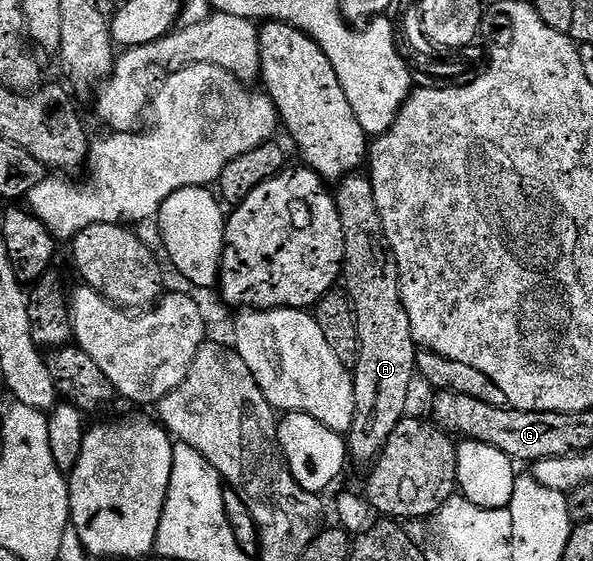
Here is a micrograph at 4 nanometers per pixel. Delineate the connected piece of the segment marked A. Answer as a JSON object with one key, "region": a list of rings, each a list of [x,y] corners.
{"region":[[[359,172],[349,174],[337,185],[334,202],[340,212],[340,224],[344,228],[344,252],[346,260],[342,263],[345,293],[348,295],[354,312],[358,315],[358,363],[352,368],[354,391],[356,392],[356,412],[352,420],[352,428],[348,435],[348,458],[351,463],[369,467],[380,456],[384,444],[388,444],[388,436],[396,432],[396,424],[407,417],[406,405],[410,402],[410,385],[416,382],[419,347],[412,336],[412,324],[408,320],[408,312],[402,303],[398,265],[394,259],[392,248],[384,236],[382,217],[376,208],[376,192],[372,188],[369,177]]]}

